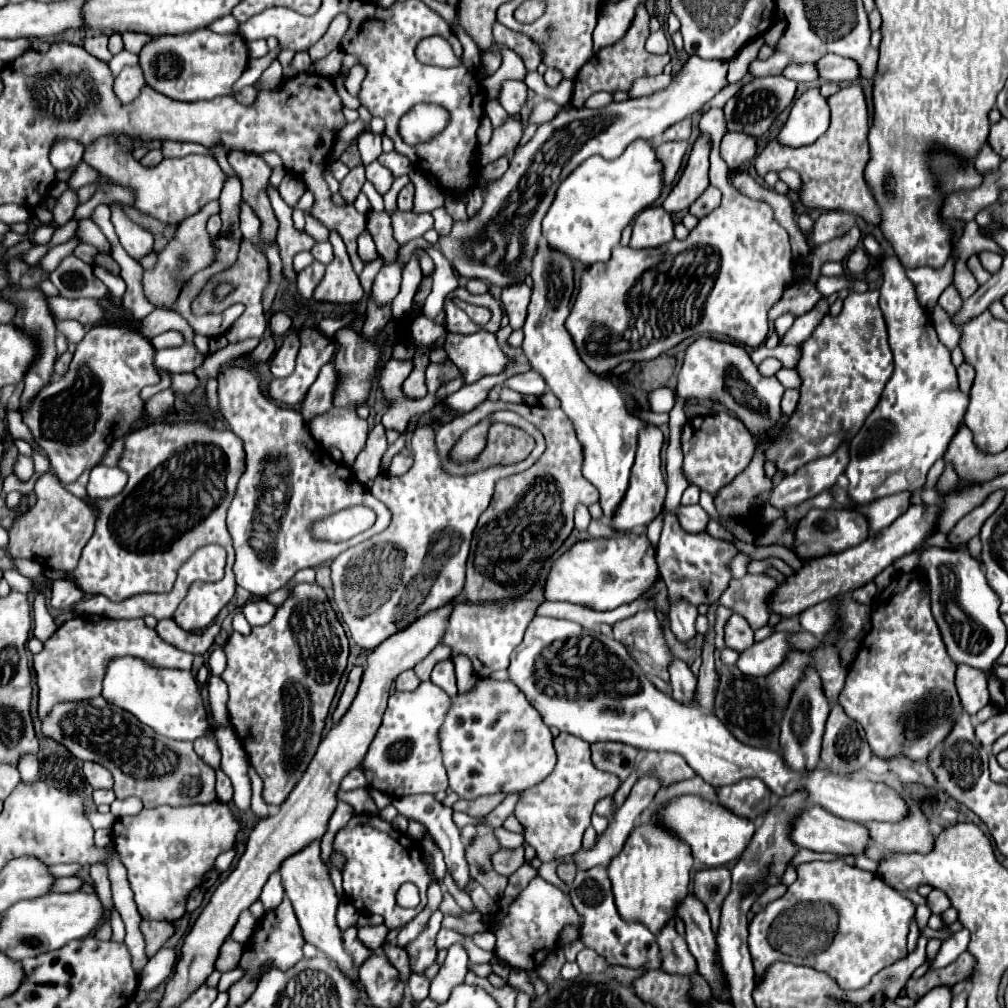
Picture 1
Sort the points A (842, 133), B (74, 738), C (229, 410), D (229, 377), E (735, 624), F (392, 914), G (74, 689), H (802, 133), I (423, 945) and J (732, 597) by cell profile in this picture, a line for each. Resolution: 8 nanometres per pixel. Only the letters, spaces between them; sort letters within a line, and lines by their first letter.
A
B
C D
E
F
G
H
I
J

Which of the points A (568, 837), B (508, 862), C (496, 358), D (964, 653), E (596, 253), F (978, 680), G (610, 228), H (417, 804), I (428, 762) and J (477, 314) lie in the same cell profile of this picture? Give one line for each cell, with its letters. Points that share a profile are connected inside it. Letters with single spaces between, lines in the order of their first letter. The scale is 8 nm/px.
A
B
C
D
E G
F
H
I
J

